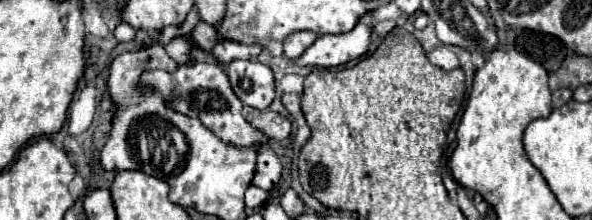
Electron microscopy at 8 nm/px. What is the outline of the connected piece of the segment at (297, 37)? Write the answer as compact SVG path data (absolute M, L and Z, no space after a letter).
M296 31L284 39L284 55L288 59L298 59L316 39L318 35L314 31Z

